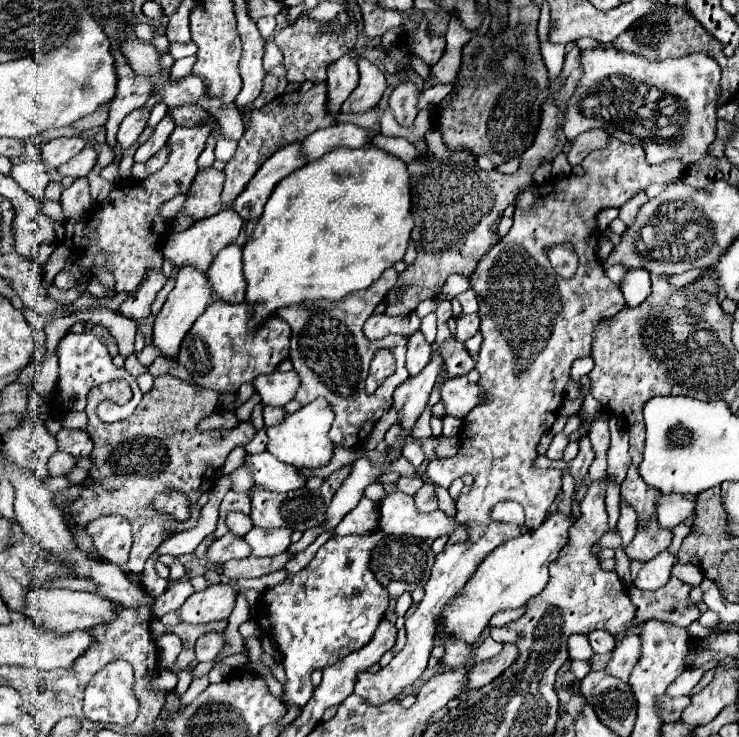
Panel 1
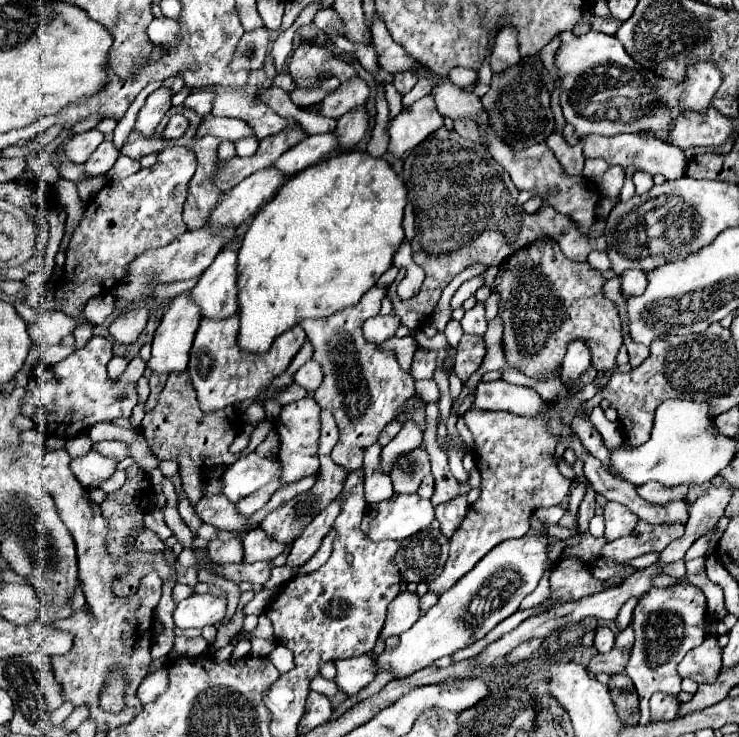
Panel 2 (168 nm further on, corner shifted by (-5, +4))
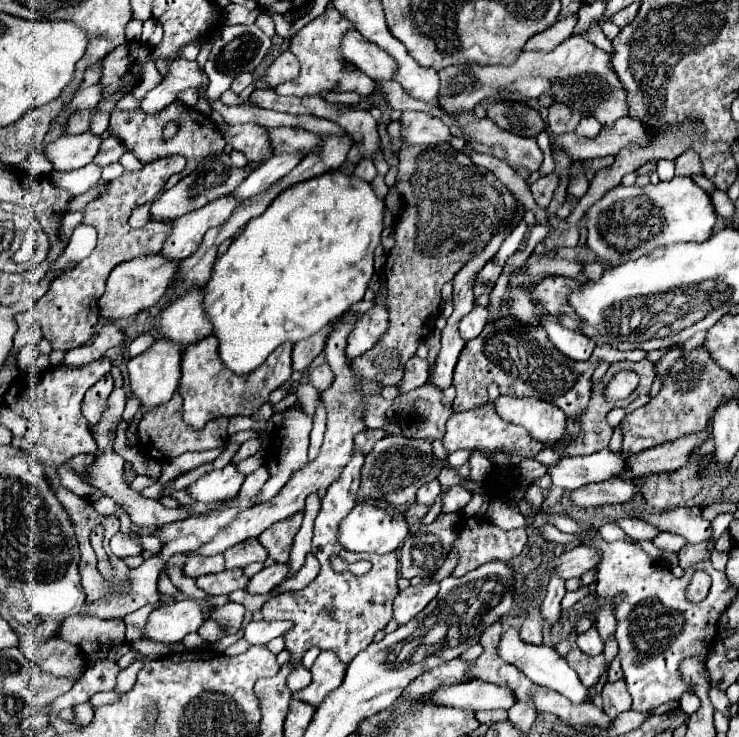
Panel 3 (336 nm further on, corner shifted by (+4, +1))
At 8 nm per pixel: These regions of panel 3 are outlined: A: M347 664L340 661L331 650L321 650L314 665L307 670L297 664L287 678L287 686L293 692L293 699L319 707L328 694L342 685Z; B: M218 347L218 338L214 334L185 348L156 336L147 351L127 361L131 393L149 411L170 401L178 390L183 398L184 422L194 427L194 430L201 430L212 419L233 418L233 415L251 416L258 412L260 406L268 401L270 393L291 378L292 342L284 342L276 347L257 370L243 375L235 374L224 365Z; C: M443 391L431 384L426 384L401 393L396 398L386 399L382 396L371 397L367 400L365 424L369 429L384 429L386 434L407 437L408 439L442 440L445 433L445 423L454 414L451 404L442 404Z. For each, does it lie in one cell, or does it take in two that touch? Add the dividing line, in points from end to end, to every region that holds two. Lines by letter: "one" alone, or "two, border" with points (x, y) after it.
A: two, border (309, 670), (310, 681), (305, 687), (293, 693)
B: two, border (183, 348), (180, 357), (180, 378), (177, 389)
C: one

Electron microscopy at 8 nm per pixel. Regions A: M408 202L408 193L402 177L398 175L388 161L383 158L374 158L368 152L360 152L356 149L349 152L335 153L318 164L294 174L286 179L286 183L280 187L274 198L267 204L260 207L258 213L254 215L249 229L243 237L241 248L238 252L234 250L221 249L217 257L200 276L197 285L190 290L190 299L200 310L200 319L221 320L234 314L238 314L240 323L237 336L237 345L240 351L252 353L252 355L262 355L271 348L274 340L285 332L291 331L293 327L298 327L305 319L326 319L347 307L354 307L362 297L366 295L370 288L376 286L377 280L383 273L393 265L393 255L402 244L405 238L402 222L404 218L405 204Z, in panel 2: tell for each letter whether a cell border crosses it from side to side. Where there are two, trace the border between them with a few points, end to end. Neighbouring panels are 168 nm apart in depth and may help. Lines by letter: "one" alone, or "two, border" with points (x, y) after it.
A: two, border (238, 252), (236, 254), (238, 313)

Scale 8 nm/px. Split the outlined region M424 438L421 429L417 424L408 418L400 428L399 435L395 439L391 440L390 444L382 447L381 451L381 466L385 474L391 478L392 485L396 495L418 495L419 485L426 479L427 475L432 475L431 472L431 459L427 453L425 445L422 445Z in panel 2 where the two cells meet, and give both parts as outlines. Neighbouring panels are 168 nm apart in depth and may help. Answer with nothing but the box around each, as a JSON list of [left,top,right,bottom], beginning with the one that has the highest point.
[[381,418,423,475],[389,445,432,495]]

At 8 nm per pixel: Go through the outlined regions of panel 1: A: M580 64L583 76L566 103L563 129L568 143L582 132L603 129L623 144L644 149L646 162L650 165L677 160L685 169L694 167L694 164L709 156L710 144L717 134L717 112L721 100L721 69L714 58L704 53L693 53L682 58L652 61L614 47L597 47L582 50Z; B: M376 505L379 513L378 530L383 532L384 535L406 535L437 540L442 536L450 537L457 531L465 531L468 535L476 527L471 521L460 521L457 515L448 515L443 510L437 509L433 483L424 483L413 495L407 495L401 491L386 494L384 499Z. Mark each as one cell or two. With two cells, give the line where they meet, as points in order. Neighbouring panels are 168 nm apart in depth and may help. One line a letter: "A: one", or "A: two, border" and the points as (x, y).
A: one
B: two, border (413, 495), (413, 505), (420, 512), (423, 513), (437, 509)

